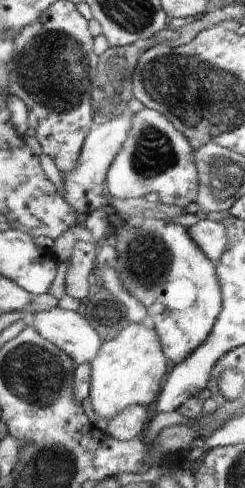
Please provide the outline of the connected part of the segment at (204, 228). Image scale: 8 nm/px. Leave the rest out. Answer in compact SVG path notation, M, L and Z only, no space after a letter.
M201 220L193 226L189 226L187 234L189 234L191 242L195 242L195 246L214 264L221 259L223 252L229 247L227 230L220 222Z

